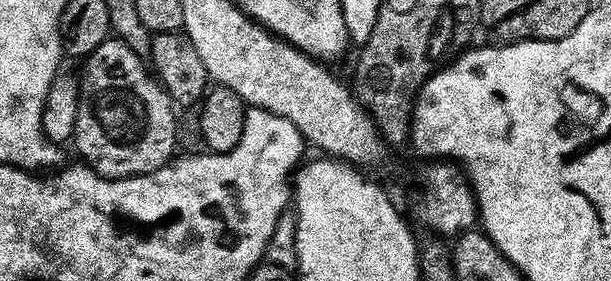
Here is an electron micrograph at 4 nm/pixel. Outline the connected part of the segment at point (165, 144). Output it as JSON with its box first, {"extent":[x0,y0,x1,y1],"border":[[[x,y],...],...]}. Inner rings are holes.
{"extent":[73,39,176,181],"border":[[[106,39],[90,53],[85,64],[87,64],[87,70],[84,71],[83,77],[78,78],[79,114],[75,120],[73,134],[73,145],[79,148],[79,153],[83,156],[80,158],[90,165],[100,177],[109,177],[113,181],[122,181],[125,177],[144,177],[147,173],[162,169],[172,160],[173,154],[171,152],[175,149],[174,111],[176,112],[176,110],[173,108],[171,98],[168,97],[167,92],[154,76],[148,75],[144,81],[135,78],[143,77],[149,73],[144,58],[129,51],[129,47],[124,41]],[[111,83],[117,83],[117,85],[111,85]],[[99,89],[113,89],[113,109],[119,101],[119,99],[115,99],[115,95],[121,93],[121,89],[133,89],[145,101],[145,111],[141,113],[141,121],[137,123],[137,129],[141,131],[145,141],[131,137],[129,147],[111,145],[111,141],[113,141],[111,127],[115,127],[113,113],[111,113],[111,109],[107,109],[107,93],[103,97],[99,97]]]}

